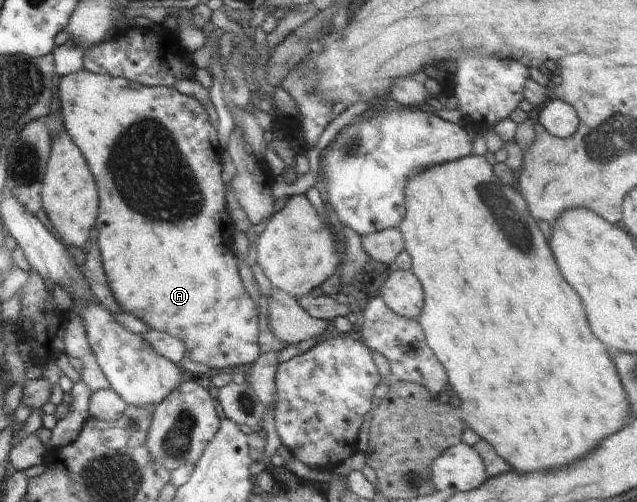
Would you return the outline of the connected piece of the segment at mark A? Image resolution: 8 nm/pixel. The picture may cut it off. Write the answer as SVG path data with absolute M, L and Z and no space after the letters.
M85 68L79 72L61 76L57 94L62 114L62 126L69 133L77 148L81 150L96 180L99 210L101 210L99 218L96 220L96 226L99 226L97 242L100 246L107 282L122 310L138 318L150 329L170 334L181 340L186 346L186 356L199 364L207 364L210 368L217 370L219 368L221 370L235 368L239 364L253 364L260 355L257 342L259 305L256 307L256 302L245 291L241 277L239 277L237 268L239 262L232 247L234 224L227 213L226 188L221 179L220 154L223 147L219 139L219 132L209 123L209 116L204 106L172 87L146 87L133 84L123 77L100 75Z

